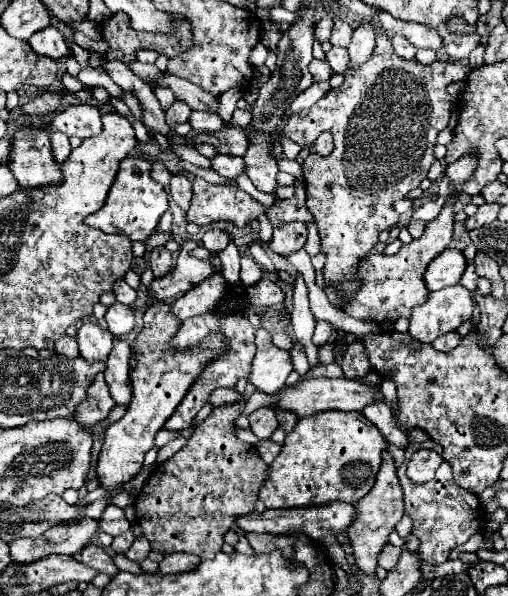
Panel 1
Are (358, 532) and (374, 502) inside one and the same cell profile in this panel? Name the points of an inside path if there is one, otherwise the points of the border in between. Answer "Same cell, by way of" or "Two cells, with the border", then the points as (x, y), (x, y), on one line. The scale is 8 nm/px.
Same cell, by way of (358, 528)

